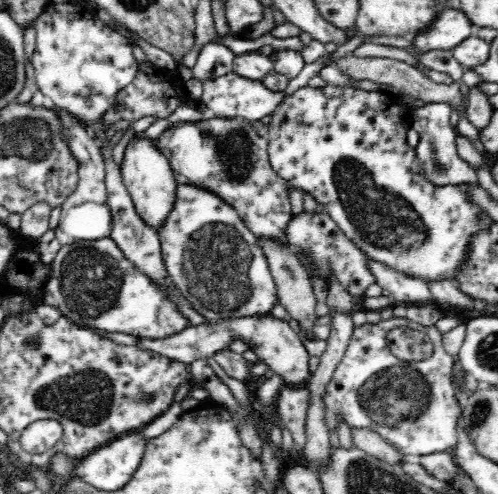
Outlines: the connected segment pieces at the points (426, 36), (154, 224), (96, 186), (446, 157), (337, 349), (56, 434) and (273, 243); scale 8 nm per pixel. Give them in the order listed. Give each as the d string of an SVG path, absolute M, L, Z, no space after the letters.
M445 6L443 10L436 10L434 16L423 29L415 32L400 33L400 36L411 38L415 48L422 51L451 50L462 40L470 36L470 21L458 9Z
M139 140L130 143L125 148L125 157L120 167L121 181L134 204L135 215L142 220L144 227L150 227L154 234L160 236L174 214L178 200L178 182L170 170L168 160L164 155L154 150L149 140Z
M58 105L45 108L54 115L60 137L66 143L68 151L76 159L76 172L79 177L79 184L76 192L65 200L62 207L62 214L58 226L55 228L55 236L60 245L70 245L77 241L94 241L102 238L109 238L112 222L111 211L107 204L107 189L105 186L105 156L102 149L94 143L93 137L87 129L87 124L71 112L60 108Z
M432 103L425 104L420 108L414 108L412 111L412 127L419 133L419 143L416 146L417 153L421 157L422 164L425 165L426 172L430 174L430 178L433 178L434 182L437 182L438 185L446 185L447 182L454 182L454 184L466 183L474 188L481 188L475 169L468 162L460 159L456 153L456 128L450 125L450 116L453 113L453 108L446 103Z
M334 314L331 332L326 338L326 350L319 356L316 372L309 376L312 392L319 393L323 385L330 380L337 364L343 359L352 333L355 330L350 315Z
M37 420L29 424L19 438L24 452L41 455L50 450L62 436L63 426L56 420Z
M263 234L256 235L256 238L258 247L266 258L269 271L274 277L281 305L290 312L292 319L295 319L301 324L304 331L310 329L312 324L317 320L314 308L318 304L318 298L314 294L314 288L312 287L312 282L310 281L306 267L300 262L298 254L284 240L276 240Z

